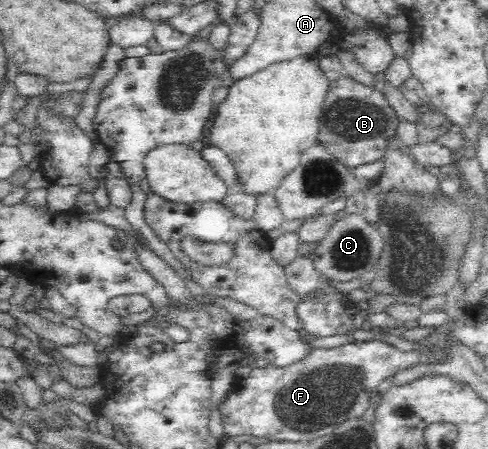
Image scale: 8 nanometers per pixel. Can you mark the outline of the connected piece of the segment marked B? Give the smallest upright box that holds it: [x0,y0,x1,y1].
[317,75,400,170]

